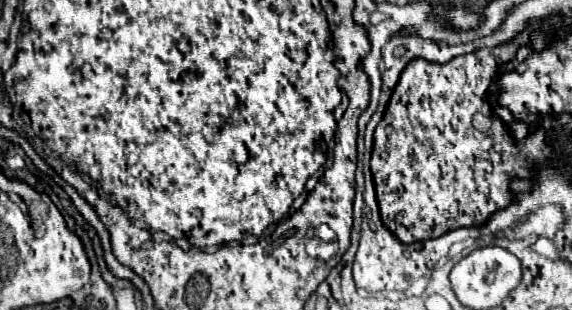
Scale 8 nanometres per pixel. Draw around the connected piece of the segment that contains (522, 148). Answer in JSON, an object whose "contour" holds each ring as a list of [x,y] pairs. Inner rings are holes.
{"contour":[[[513,40],[497,48],[481,48],[477,52],[457,56],[447,64],[431,64],[417,58],[401,74],[383,120],[375,128],[375,144],[371,154],[371,172],[383,224],[401,242],[411,244],[437,238],[463,226],[481,226],[493,212],[511,204],[513,196],[509,192],[509,182],[515,176],[533,174],[531,166],[547,156],[547,148],[543,148],[545,132],[541,128],[529,132],[523,140],[515,140],[509,134],[505,122],[493,112],[493,104],[487,102],[487,92],[493,78],[497,78],[499,64],[515,58],[519,46],[521,42]],[[477,112],[483,112],[491,118],[491,128],[487,132],[473,128],[471,118]]]}

